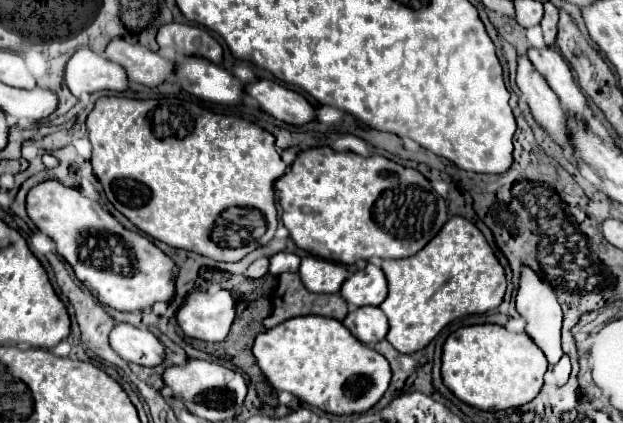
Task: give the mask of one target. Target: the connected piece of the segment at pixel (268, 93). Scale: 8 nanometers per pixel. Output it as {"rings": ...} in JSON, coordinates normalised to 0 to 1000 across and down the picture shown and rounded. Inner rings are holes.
{"rings":[[[417,184],[411,194],[401,194],[392,203],[392,217],[398,217],[398,227],[411,232],[411,241],[417,246],[417,255],[427,270],[433,270],[453,288],[482,298],[482,293],[504,284],[504,251],[485,222],[478,222],[459,203],[449,203],[437,189]]]}

